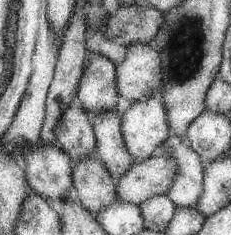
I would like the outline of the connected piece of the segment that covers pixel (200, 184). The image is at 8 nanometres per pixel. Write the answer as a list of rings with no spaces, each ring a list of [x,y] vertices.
[[[172,132],[164,145],[163,152],[173,156],[180,165],[180,171],[167,196],[178,208],[195,209],[200,193],[204,189],[206,163],[198,153],[191,149],[186,139],[180,138]]]

